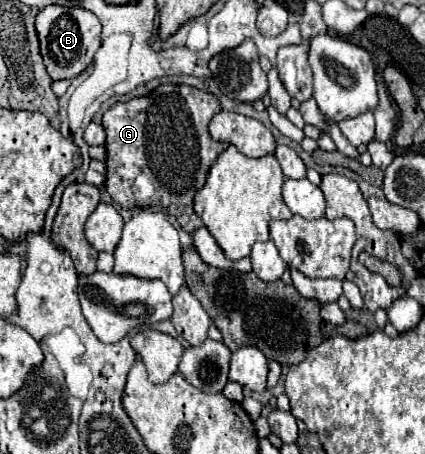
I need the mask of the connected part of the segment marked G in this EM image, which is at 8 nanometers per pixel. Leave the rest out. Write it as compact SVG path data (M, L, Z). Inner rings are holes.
M160 85L158 89L154 89L150 95L140 97L140 99L130 99L126 103L116 103L112 105L104 117L102 117L102 127L106 133L105 147L107 150L106 158L106 191L110 193L110 197L124 209L134 209L134 207L148 207L148 205L160 205L164 207L170 215L174 215L178 219L178 223L182 225L184 231L194 233L196 229L200 229L204 223L200 221L200 217L194 213L192 205L194 205L194 195L204 187L206 183L206 175L212 167L212 163L218 159L218 155L228 147L224 141L214 141L208 133L208 123L210 119L220 111L220 103L212 93L200 91L196 87L190 85ZM172 137L192 137L192 149L188 149L186 145L180 147L176 145L176 139ZM196 141L198 141L198 169L196 169ZM138 175L146 175L150 179L150 183L154 185L154 193L148 199L136 199L134 191L132 191L132 183L136 181Z

